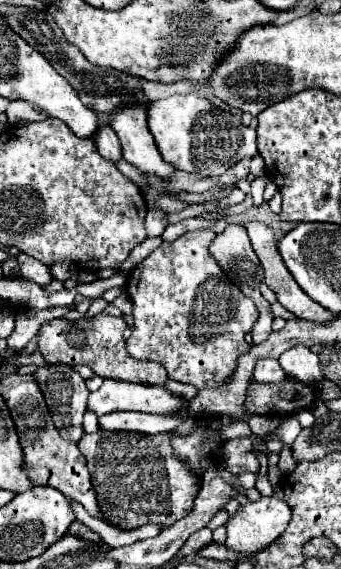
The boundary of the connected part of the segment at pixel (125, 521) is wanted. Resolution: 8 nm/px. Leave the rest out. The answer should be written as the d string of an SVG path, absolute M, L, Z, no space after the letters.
M91 409L85 411L83 429L91 435L85 435L79 441L79 451L87 459L99 509L107 523L121 529L155 523L161 529L167 529L171 523L191 513L193 501L201 489L201 477L191 473L191 469L175 457L171 433L141 435L131 431L103 431L99 429Z

